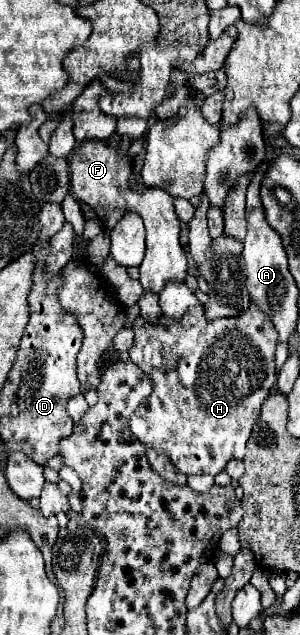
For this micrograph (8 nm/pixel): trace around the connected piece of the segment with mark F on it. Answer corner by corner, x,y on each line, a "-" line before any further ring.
88,140
88,142
82,142
78,146
76,152
72,152
70,156
70,184
72,184
72,192
76,194
78,200
86,202
88,206
92,206
100,218
100,222
104,224
106,230
114,228
116,222
128,214
128,212
136,212
142,216
144,220
144,226
146,226
146,256
144,256
144,262
140,264
140,284
144,286
144,290
148,292
160,292
164,288
164,284
168,280
184,280
186,276
186,254
180,246
180,220
174,212
174,206
172,206
172,196
168,196
168,192
160,190
160,188
148,188
146,192
134,192
130,190
130,180
132,176
132,160
126,156
126,154
120,154
118,152
118,146
112,146
112,144
106,144
106,142
94,142
94,140

